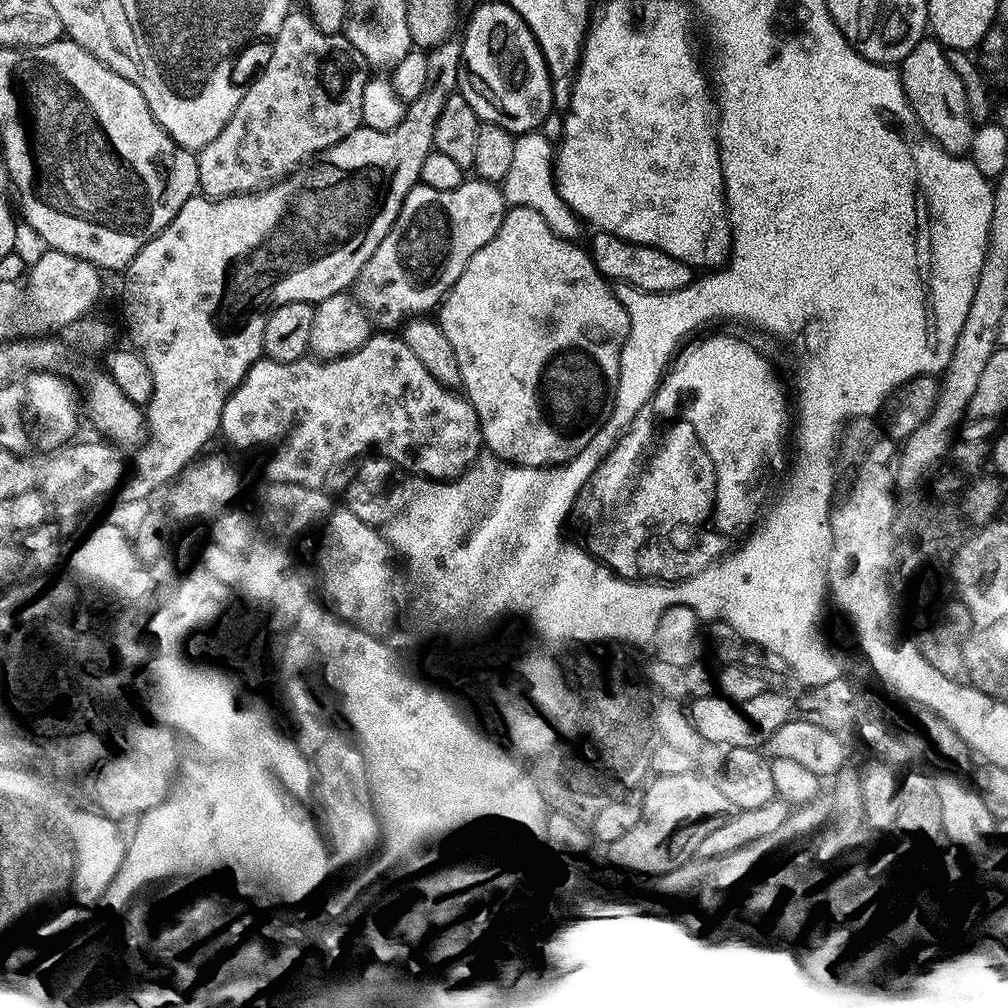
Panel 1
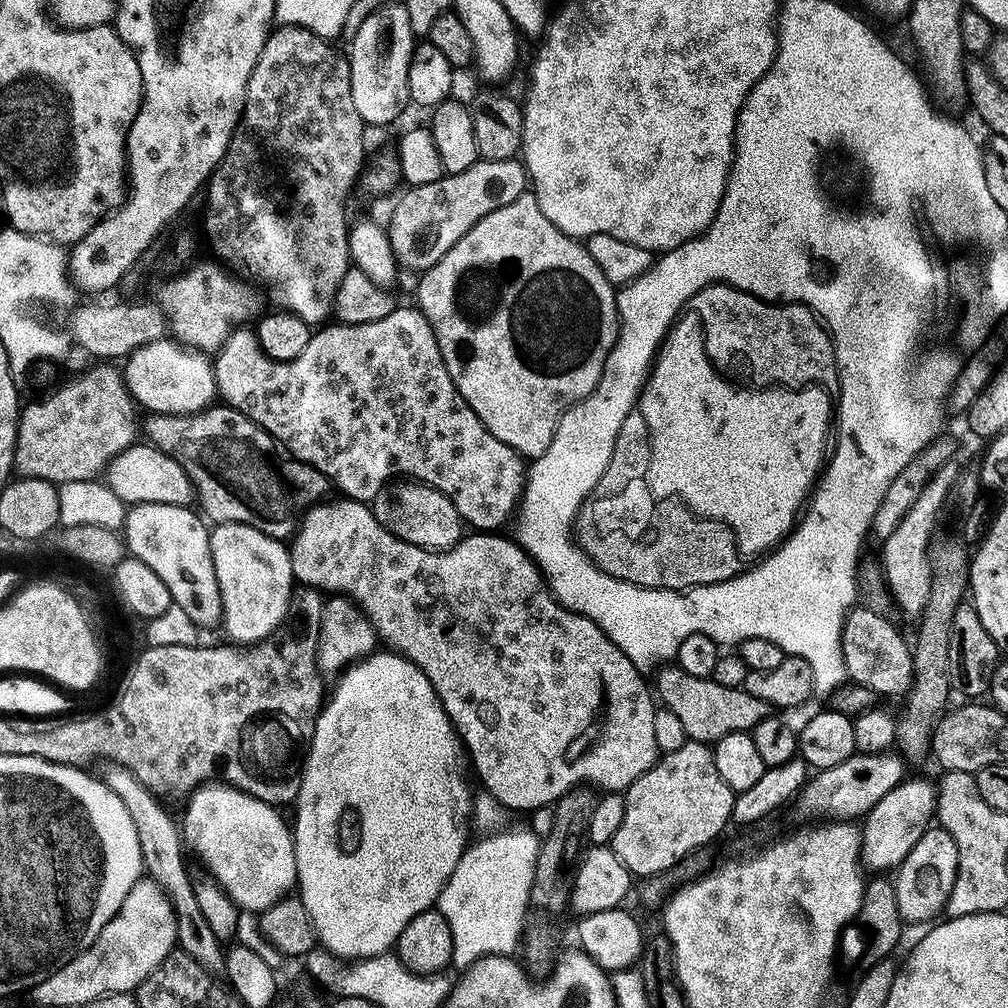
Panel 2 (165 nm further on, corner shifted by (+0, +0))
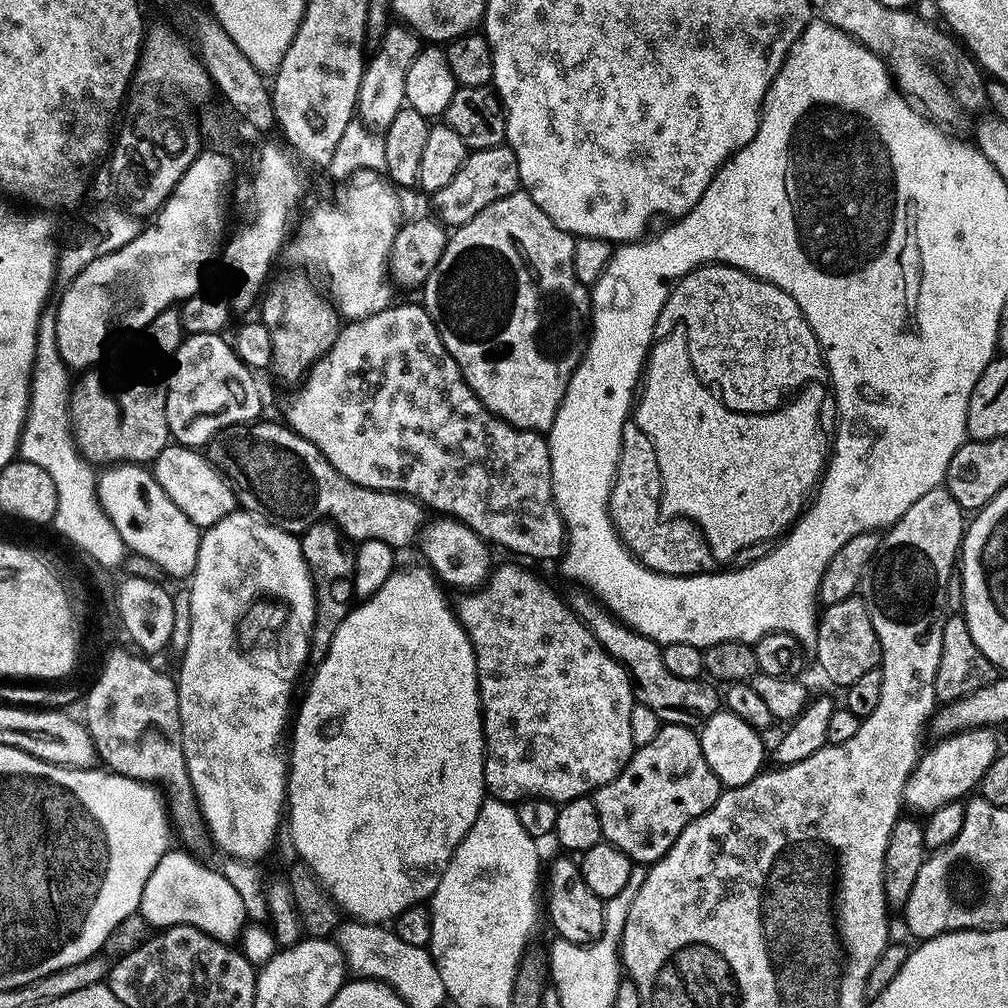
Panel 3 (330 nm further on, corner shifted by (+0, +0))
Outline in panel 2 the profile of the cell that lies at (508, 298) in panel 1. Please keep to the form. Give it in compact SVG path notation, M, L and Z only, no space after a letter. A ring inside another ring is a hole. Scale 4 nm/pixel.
M525 190L510 206L502 206L486 218L477 222L470 231L466 233L433 268L427 269L420 280L420 289L416 296L418 307L424 313L425 318L432 323L432 329L438 342L438 350L446 362L446 370L450 370L450 378L454 386L466 398L470 410L478 414L478 418L498 438L498 442L506 442L515 452L519 452L521 457L535 458L540 456L550 446L550 442L556 433L558 422L565 412L574 404L586 399L598 386L602 378L602 370L606 366L606 358L610 350L616 344L616 339L620 336L620 315L616 309L617 289L608 281L606 274L598 270L598 262L590 258L587 247L577 237L567 236L546 214L542 214L542 206L538 206L536 197L531 191Z

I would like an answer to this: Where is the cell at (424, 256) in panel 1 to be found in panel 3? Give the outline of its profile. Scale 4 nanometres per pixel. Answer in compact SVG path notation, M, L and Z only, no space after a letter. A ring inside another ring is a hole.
M507 143L486 150L469 151L458 174L442 190L431 193L430 208L437 220L445 226L459 226L470 222L486 206L509 196L520 188L518 158Z

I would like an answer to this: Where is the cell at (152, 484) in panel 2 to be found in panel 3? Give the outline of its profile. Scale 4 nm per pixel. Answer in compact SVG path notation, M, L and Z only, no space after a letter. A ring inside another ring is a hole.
M179 442L169 443L168 447L162 450L162 454L156 456L150 471L158 482L158 486L162 486L162 490L166 490L170 502L174 502L174 506L178 506L178 510L182 510L182 514L186 514L186 518L190 518L190 522L194 522L196 527L201 530L209 528L211 524L217 524L222 518L237 511L238 501L233 485L229 484L224 475L208 461L208 457L203 451L185 448Z

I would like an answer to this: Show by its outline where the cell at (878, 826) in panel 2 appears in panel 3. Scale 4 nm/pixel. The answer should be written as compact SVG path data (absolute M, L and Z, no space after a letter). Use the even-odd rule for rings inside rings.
M973 726L945 735L945 740L940 740L932 749L925 751L919 757L916 767L909 774L908 781L905 784L903 803L916 814L927 814L938 810L938 806L946 806L946 802L955 800L964 800L969 795L968 791L975 789L986 774L987 768L996 760L998 748L996 748L996 736L991 727Z

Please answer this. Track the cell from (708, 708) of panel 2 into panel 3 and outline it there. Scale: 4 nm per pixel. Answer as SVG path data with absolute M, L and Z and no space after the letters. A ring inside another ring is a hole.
M611 619L608 620L602 621L600 628L598 627L598 639L606 651L628 669L639 695L640 692L644 695L641 696L643 703L657 710L697 708L700 712L705 711L704 713L717 707L716 700L706 685L699 684L696 680L683 680L682 677L675 676L668 669L668 664L664 661L663 654L660 653L663 651L657 647L654 641L619 622L613 623ZM611 623L614 625L613 628Z

